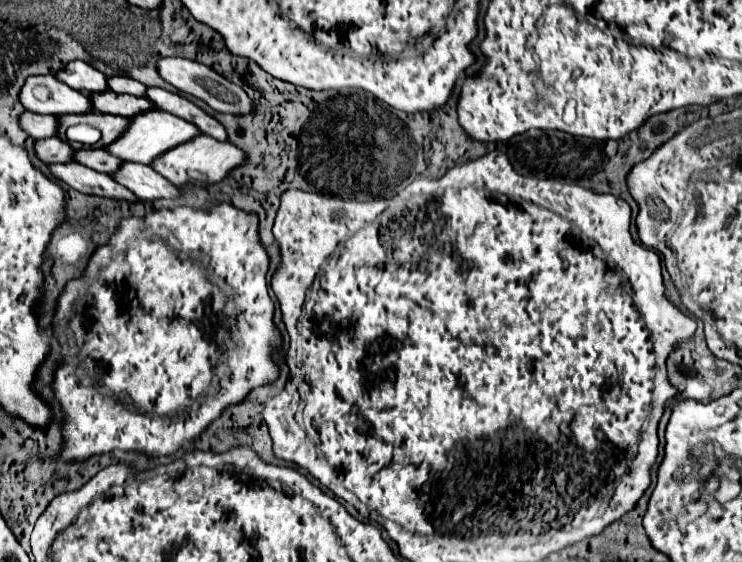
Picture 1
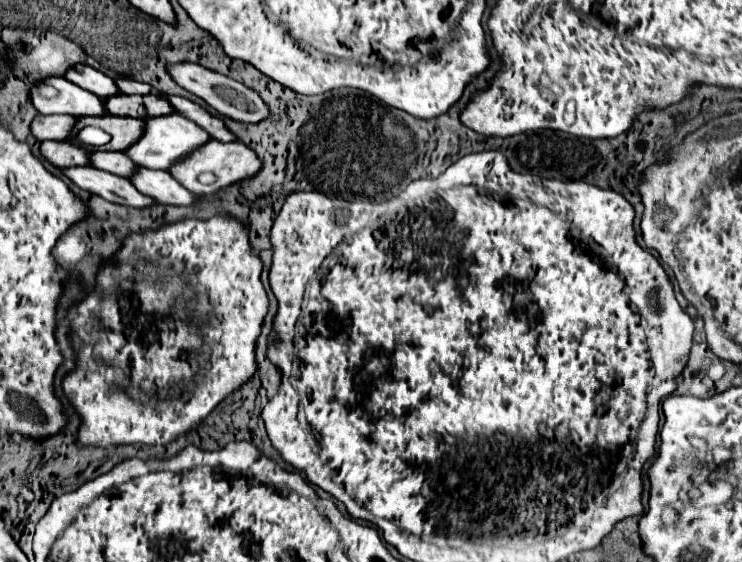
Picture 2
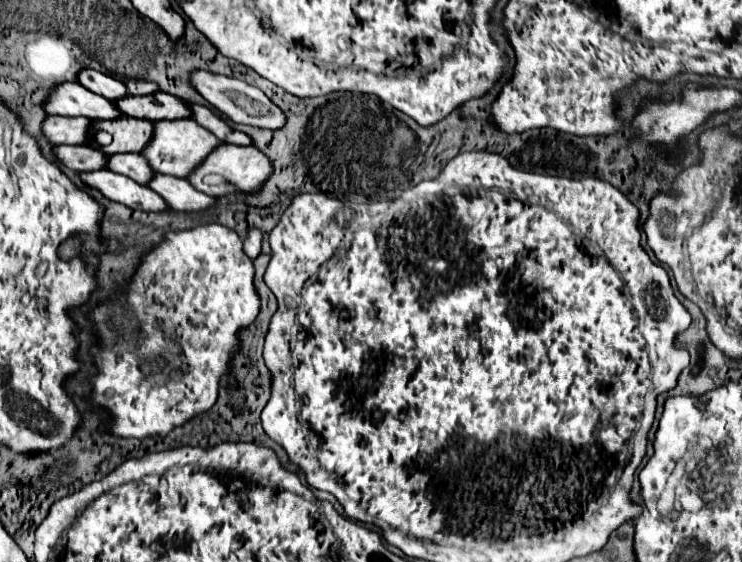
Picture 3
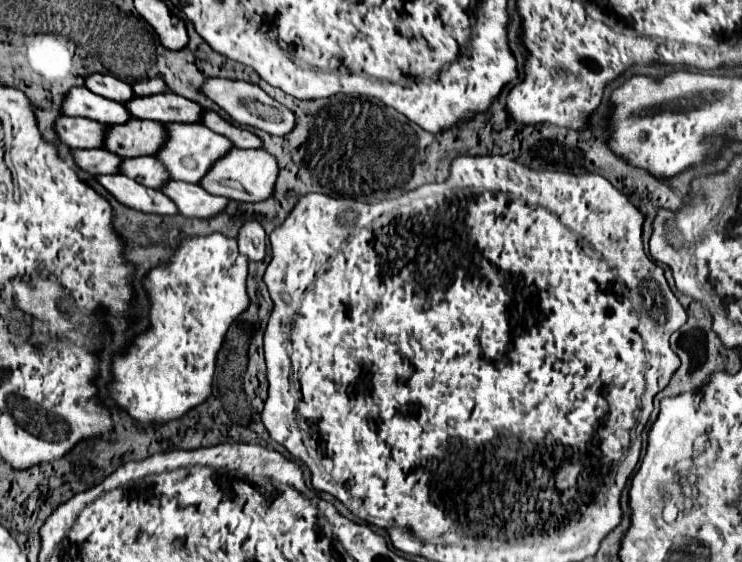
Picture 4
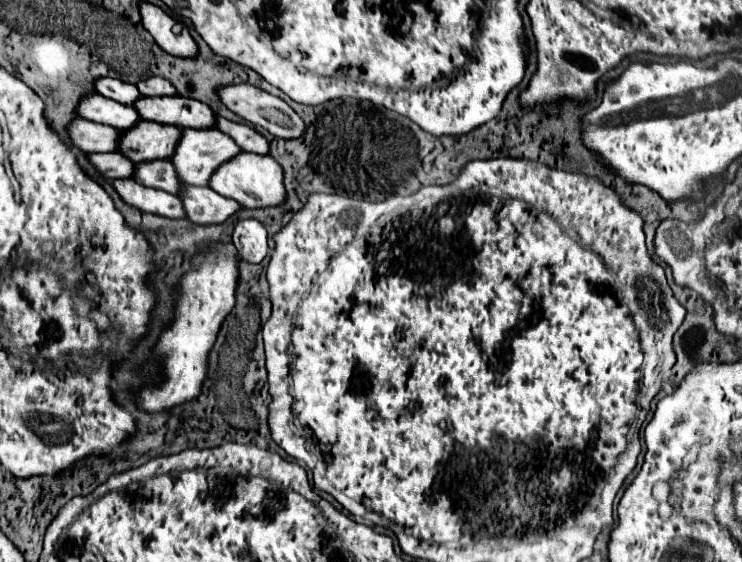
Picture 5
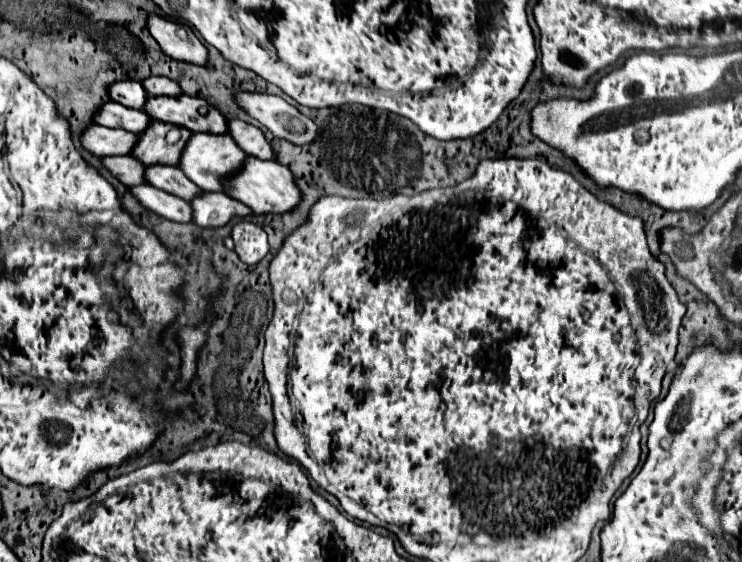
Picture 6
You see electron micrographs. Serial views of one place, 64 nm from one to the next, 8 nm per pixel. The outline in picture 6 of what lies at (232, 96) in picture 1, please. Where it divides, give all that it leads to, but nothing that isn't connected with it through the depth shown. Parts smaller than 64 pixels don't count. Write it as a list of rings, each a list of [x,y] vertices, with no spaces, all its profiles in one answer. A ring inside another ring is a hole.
[[[238,92],[238,104],[278,138],[296,146],[308,146],[316,140],[316,124],[278,96]]]

